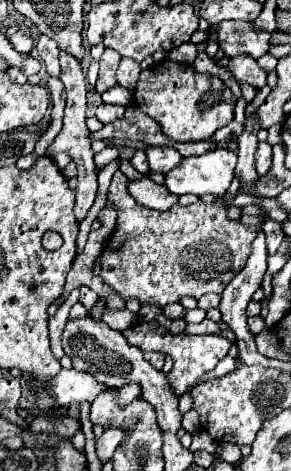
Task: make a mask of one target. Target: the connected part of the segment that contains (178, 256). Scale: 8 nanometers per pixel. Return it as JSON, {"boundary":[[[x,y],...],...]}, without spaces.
{"boundary":[[[115,171],[107,201],[117,209],[117,229],[113,231],[107,249],[103,251],[101,261],[101,279],[115,289],[123,299],[135,297],[141,305],[165,307],[169,303],[179,301],[181,297],[203,297],[205,293],[221,293],[225,285],[243,269],[247,257],[251,255],[251,241],[255,237],[255,229],[249,229],[241,221],[233,221],[227,217],[227,207],[219,207],[215,203],[195,201],[193,205],[181,207],[173,205],[169,211],[153,211],[139,205],[127,191],[129,179]]]}

